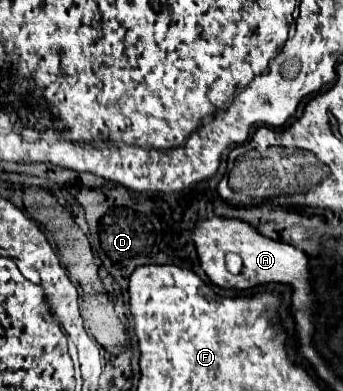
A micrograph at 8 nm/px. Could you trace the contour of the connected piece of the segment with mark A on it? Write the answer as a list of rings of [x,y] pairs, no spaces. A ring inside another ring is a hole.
[[[205,218],[193,226],[193,244],[197,248],[199,262],[203,262],[203,270],[209,280],[219,288],[235,288],[235,290],[249,290],[269,283],[288,284],[293,290],[291,303],[293,310],[315,306],[314,293],[311,290],[311,272],[309,272],[309,258],[293,248],[291,244],[271,240],[259,234],[253,226],[243,220],[235,218]],[[225,252],[239,252],[245,264],[243,274],[235,276],[225,266]]]

